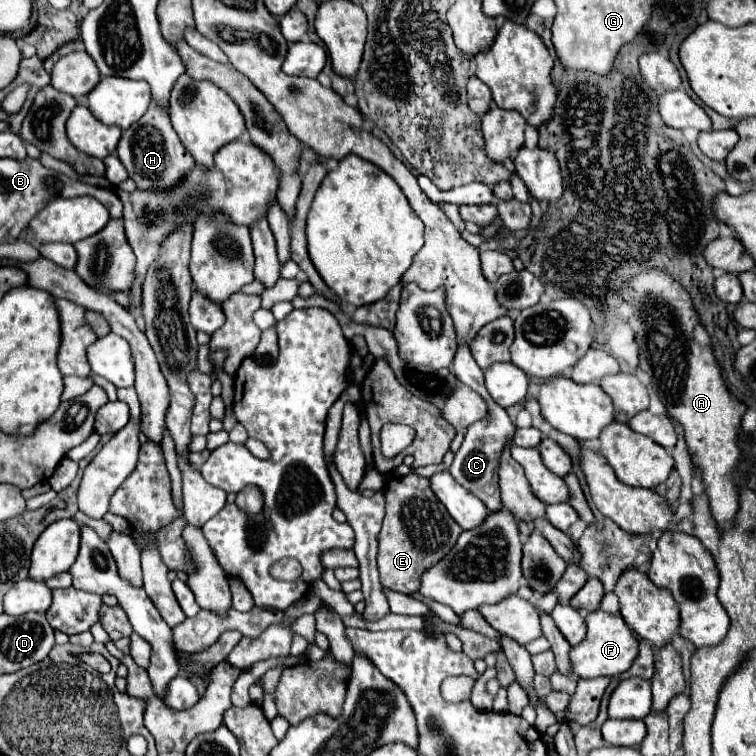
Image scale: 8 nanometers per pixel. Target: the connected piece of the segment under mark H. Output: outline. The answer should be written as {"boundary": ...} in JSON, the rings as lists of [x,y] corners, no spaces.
{"boundary":[[[155,99],[151,101],[147,113],[127,131],[123,131],[123,137],[117,145],[117,155],[125,165],[129,177],[137,183],[137,187],[147,189],[171,187],[171,183],[177,183],[179,177],[189,171],[191,163],[195,163],[191,153],[183,147],[179,135],[175,133],[169,113]]]}

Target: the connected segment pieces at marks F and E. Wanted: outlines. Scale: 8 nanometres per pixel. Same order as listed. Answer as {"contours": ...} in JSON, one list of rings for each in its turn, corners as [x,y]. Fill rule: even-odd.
{"contours":[[[[593,611],[585,617],[587,623],[587,635],[585,639],[575,645],[569,653],[573,663],[573,673],[581,679],[593,679],[593,677],[615,677],[625,673],[637,653],[639,653],[639,641],[635,633],[625,625],[623,617],[619,613],[605,613],[605,611]]],[[[419,475],[395,477],[385,487],[385,519],[379,533],[377,565],[381,585],[401,593],[415,593],[421,585],[421,575],[439,563],[455,545],[461,527],[447,515],[447,509],[429,489],[429,479]]]]}

